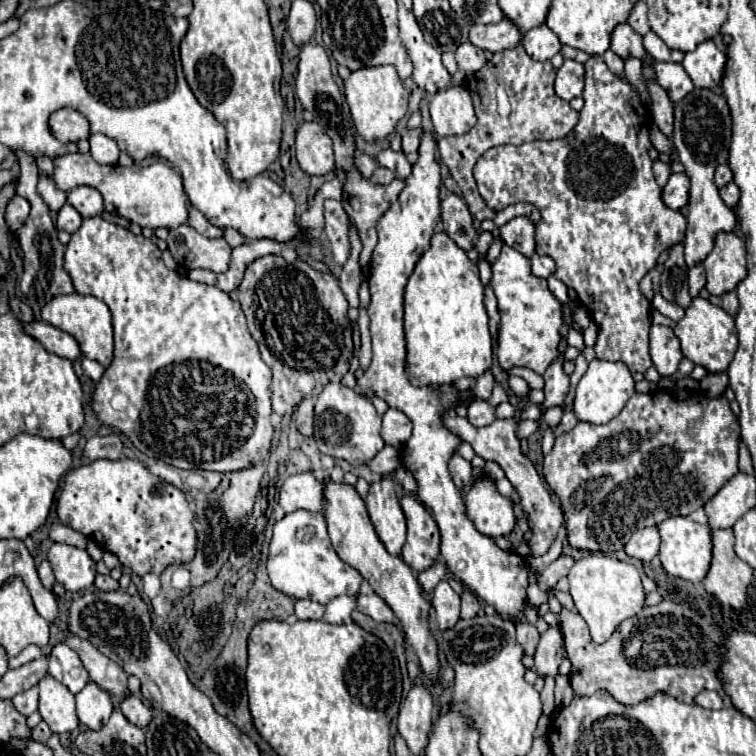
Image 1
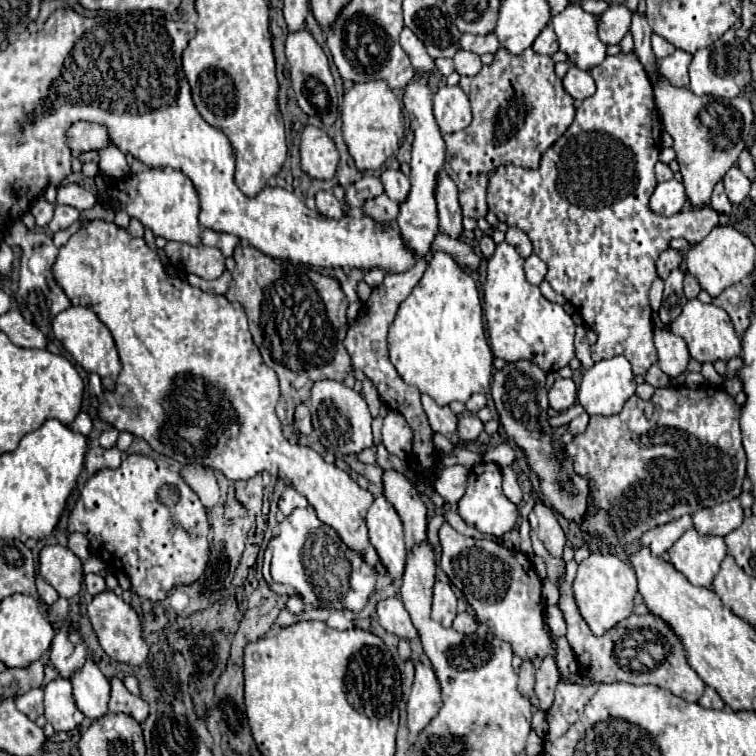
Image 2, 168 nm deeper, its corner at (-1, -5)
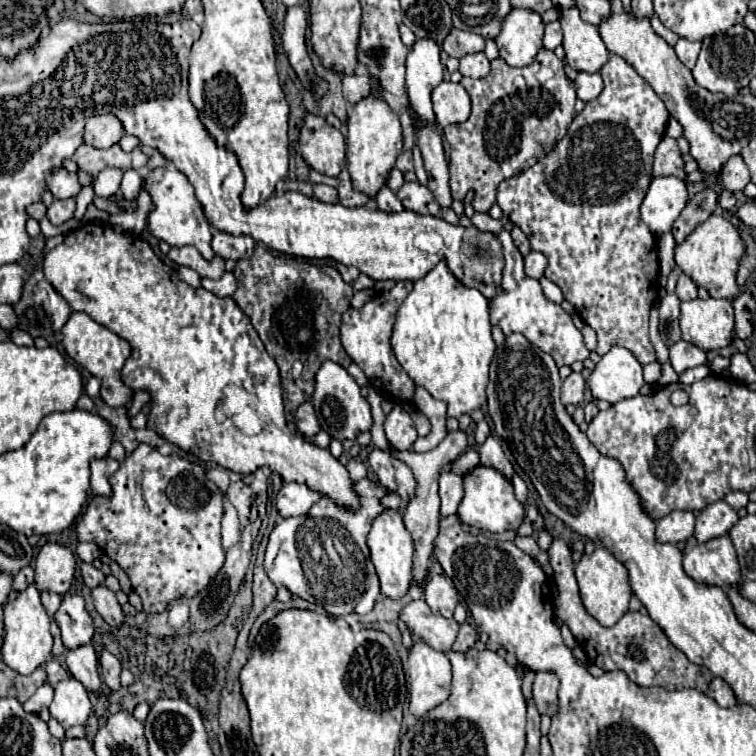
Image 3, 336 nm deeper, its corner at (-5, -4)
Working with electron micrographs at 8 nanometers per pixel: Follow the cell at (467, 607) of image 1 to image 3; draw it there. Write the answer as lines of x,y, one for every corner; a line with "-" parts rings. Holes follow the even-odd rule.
464,622
464,624
460,624
458,636
456,636
456,640
454,640
452,648
454,648
454,650
458,650
458,652
466,652
468,648
472,648
472,646
476,644
476,638
478,638
476,628
474,628
472,624

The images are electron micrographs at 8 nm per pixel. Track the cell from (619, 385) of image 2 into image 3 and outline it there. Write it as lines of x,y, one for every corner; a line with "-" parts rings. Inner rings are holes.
614,346
608,354
604,354
588,376
592,396
610,404
636,396
642,384
642,366
632,352
622,346

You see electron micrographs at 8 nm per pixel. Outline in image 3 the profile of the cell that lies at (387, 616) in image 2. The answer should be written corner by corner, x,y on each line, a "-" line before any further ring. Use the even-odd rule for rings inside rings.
424,598
412,600
408,606
404,606
404,610
400,612
400,620
416,638
424,640
434,650
448,650
458,632
458,622
432,614

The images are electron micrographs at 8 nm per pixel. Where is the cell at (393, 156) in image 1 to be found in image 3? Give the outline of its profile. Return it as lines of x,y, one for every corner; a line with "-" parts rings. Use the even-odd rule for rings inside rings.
404,182
404,186
396,192
396,196
406,210
412,210
418,214
432,214
432,216
438,216
442,212
442,208
438,206
430,190
418,182

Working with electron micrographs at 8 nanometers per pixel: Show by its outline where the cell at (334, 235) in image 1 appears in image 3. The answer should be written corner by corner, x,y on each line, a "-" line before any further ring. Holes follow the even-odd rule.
316,184
316,186
314,186
314,196
316,196
320,202
328,202
328,204
338,202
338,192
336,192
336,188
332,188
332,186

